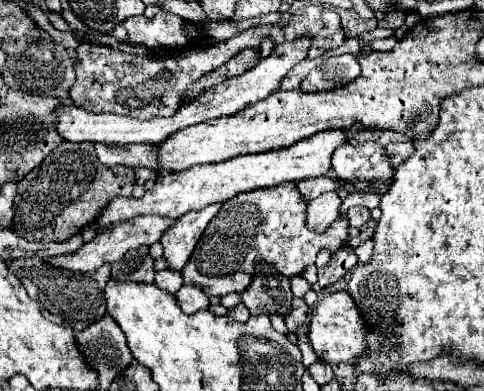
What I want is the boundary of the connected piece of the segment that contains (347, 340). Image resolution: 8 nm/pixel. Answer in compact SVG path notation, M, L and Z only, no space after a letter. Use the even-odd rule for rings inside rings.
M343 290L325 296L313 310L311 322L309 322L309 332L307 338L317 354L319 360L325 360L329 364L339 364L339 362L351 362L355 356L365 352L367 340L365 340L365 324L361 314L357 312L357 306L353 298Z

